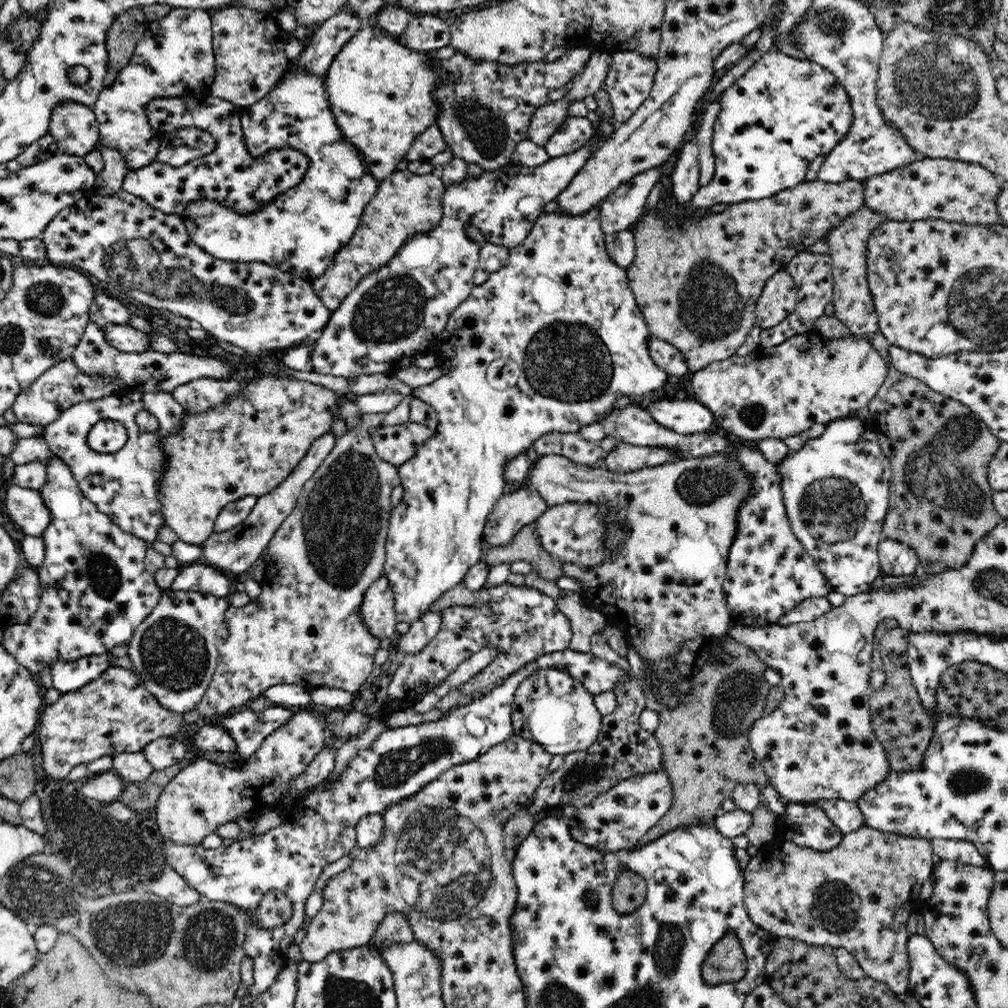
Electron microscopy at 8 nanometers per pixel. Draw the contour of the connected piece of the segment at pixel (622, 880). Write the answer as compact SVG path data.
M626 867L620 868L611 890L611 902L614 909L624 914L636 910L644 901L647 893L647 881Z

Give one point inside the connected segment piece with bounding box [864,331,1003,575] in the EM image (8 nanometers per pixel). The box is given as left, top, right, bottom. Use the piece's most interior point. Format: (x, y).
(940, 501)

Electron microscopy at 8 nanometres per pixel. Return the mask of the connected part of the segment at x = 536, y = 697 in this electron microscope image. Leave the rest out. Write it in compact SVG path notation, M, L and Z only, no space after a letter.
M544 668L536 673L526 678L514 694L514 734L542 745L552 756L572 754L594 744L602 728L602 715L593 699L595 695L566 672Z

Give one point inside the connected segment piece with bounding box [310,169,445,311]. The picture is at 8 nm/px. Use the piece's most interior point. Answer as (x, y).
(406, 206)

